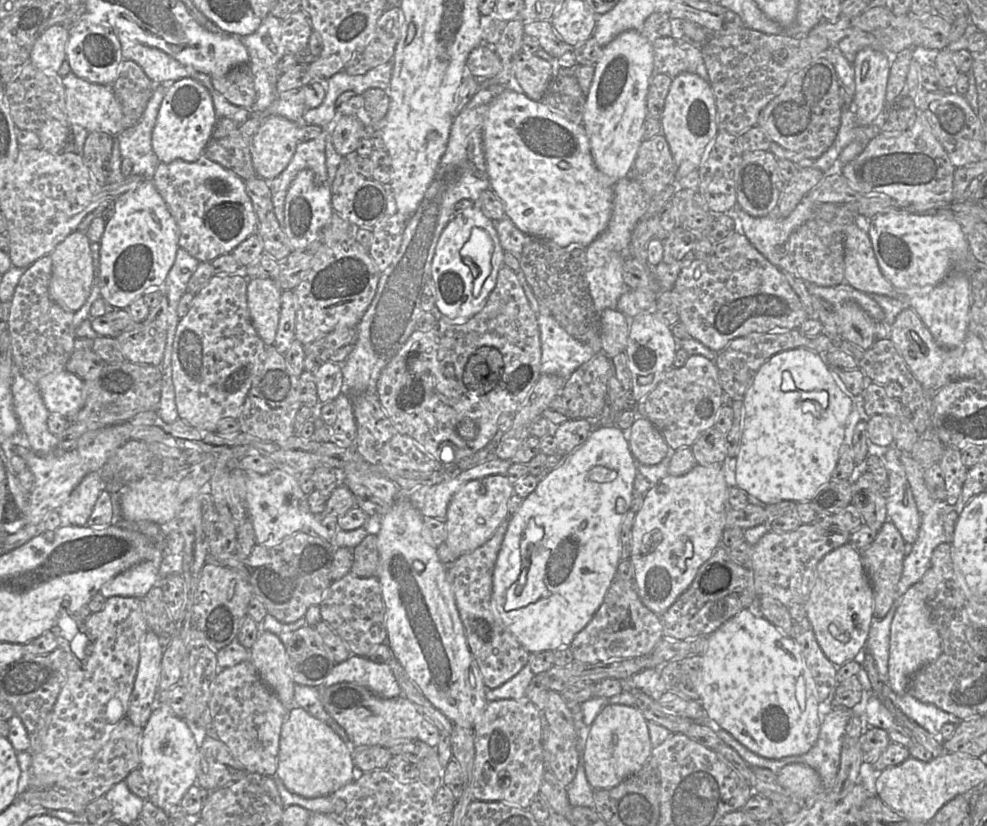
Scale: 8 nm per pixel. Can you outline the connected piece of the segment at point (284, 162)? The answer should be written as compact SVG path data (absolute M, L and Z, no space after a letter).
M282 116L266 117L257 132L251 138L251 156L256 174L272 181L278 177L290 163L298 141L297 122Z

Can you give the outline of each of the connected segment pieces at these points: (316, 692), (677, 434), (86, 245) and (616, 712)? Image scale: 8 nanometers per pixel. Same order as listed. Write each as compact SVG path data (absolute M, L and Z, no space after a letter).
M295 684L294 703L315 718L326 723L345 742L350 742L345 730L330 716L321 700L321 688Z
M690 355L682 367L669 370L635 409L661 432L671 449L677 450L691 447L703 432L715 426L723 393L715 363L701 355Z
M75 230L59 243L50 254L52 277L49 285L49 296L52 301L67 311L78 311L90 295L93 281L90 243L85 232Z
M608 705L589 727L582 755L586 778L593 790L610 789L638 772L651 756L647 720L636 706Z

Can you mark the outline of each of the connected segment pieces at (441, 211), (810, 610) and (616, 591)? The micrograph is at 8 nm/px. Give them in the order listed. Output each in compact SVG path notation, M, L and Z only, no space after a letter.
M504 85L480 88L458 116L454 118L446 150L441 157L433 180L429 184L418 208L406 221L398 253L391 264L380 274L375 296L357 325L357 339L353 351L340 364L343 373L343 390L352 399L358 394L376 392L376 384L383 368L417 329L417 321L425 312L421 307L422 294L425 285L429 283L435 249L441 233L454 216L455 204L462 199L468 199L478 205L480 194L490 188L483 145L483 125L491 103L505 89Z
M851 543L832 550L820 560L805 605L806 617L813 627L816 640L825 656L836 667L854 660L863 652L874 620L874 595L861 552Z
M615 578L610 585L603 603L591 621L573 639L570 649L575 661L585 664L639 657L651 652L663 637L660 616L649 610L640 600L633 581Z

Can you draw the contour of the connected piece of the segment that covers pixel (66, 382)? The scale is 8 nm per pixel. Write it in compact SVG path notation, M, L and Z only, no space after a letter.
M66 369L45 375L36 385L50 413L72 417L85 403L83 380Z

